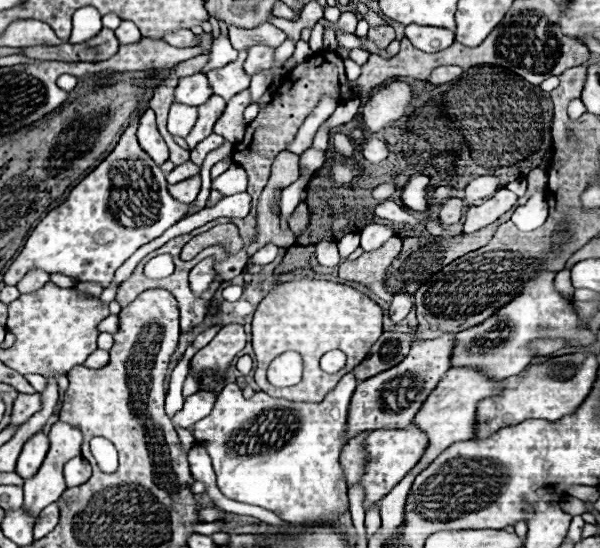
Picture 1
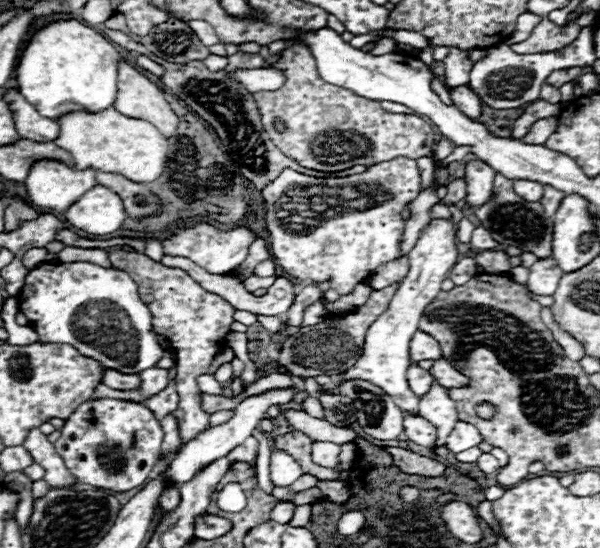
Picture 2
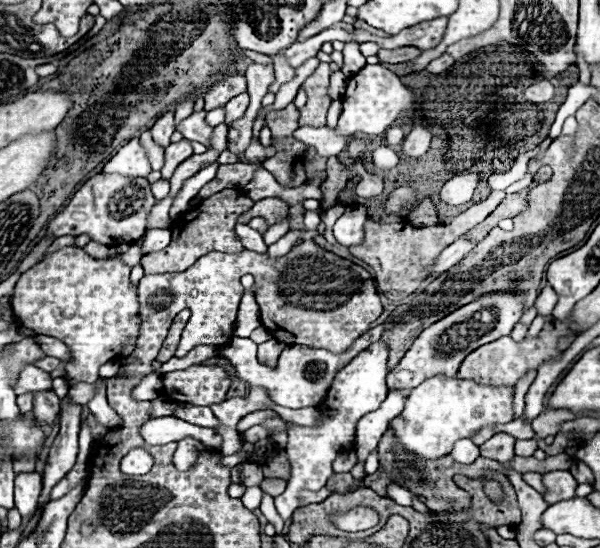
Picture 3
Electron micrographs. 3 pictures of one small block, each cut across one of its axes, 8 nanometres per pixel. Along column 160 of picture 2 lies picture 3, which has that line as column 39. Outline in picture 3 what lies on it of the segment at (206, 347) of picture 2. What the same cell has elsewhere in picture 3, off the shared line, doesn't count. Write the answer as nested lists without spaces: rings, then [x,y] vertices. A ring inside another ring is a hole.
[[[66,246],[50,254],[44,262],[32,266],[16,282],[14,300],[12,300],[12,312],[16,316],[16,322],[34,334],[58,338],[68,346],[70,360],[62,362],[62,368],[64,368],[64,380],[70,386],[76,386],[80,382],[94,384],[98,380],[98,368],[104,362],[118,358],[122,344],[130,336],[138,336],[140,316],[138,316],[136,290],[130,288],[130,270],[132,268],[122,264],[118,258],[96,260],[88,256],[82,248]]]

